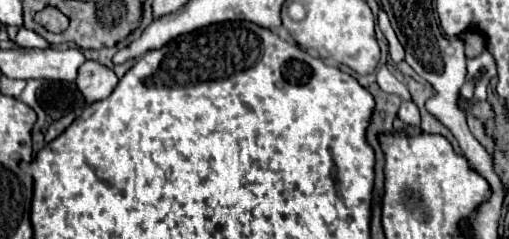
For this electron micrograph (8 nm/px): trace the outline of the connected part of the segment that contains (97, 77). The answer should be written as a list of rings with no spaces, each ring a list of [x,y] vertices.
[[[85,61],[83,67],[79,67],[79,75],[77,75],[77,87],[83,93],[87,103],[105,99],[113,93],[115,85],[117,85],[117,75],[113,73],[113,69],[105,67],[99,61]]]

